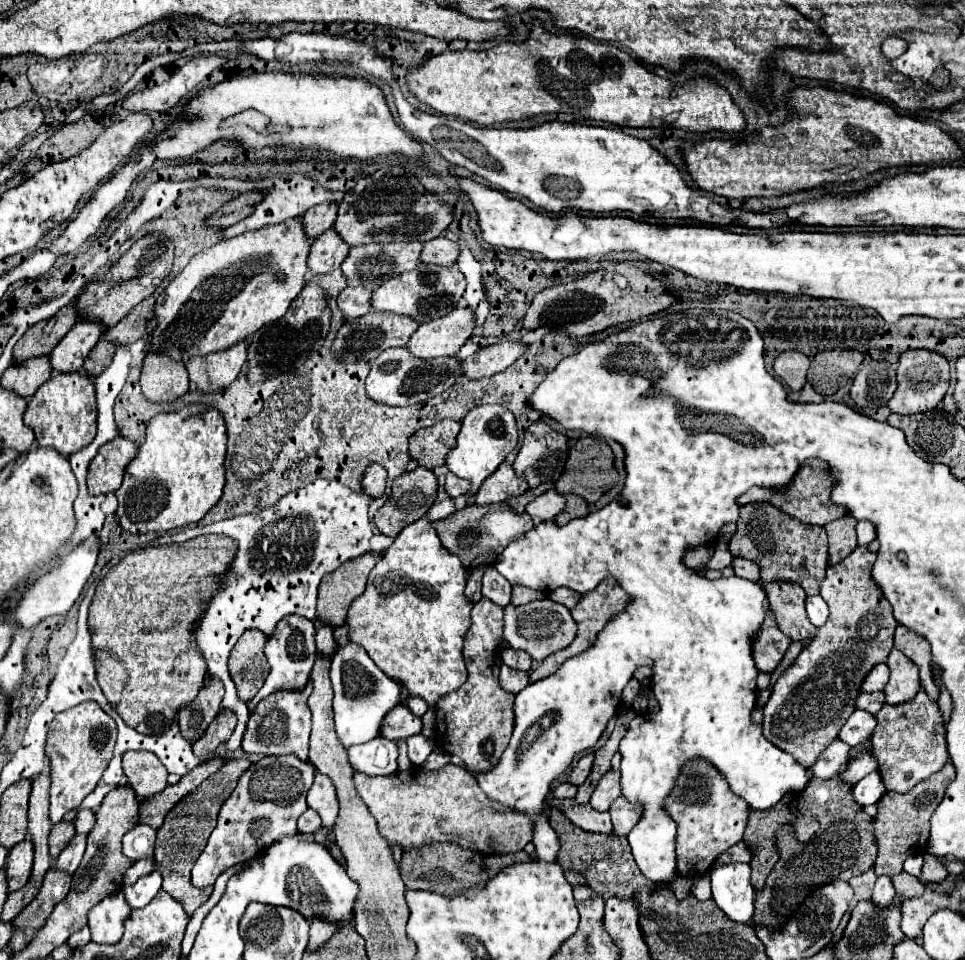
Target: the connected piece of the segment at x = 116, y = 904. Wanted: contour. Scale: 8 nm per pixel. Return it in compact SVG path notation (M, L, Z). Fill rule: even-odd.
M122 892L104 898L98 906L90 910L88 926L92 930L92 942L96 944L116 944L124 934L124 922L132 908L126 904Z

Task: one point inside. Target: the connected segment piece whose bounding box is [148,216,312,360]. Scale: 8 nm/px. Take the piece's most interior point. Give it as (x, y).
(227, 292)

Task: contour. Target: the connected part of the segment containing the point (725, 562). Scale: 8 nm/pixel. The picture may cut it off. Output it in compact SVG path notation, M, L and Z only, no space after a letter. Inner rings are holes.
M718 542L714 554L712 554L710 562L706 562L704 570L722 570L722 568L730 566L730 562L732 562L732 554L728 550L728 544L726 542Z

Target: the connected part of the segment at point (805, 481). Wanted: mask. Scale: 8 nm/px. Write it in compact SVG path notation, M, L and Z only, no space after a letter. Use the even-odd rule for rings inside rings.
M814 458L814 460L802 464L802 470L798 470L798 474L794 476L794 482L790 482L790 486L786 486L786 490L766 490L764 486L754 486L738 498L738 504L742 506L748 502L770 502L772 506L784 510L786 514L798 518L804 524L824 526L824 524L848 514L848 510L844 506L834 506L830 502L832 486L834 486L834 478L830 474L830 466L826 466L826 462Z

